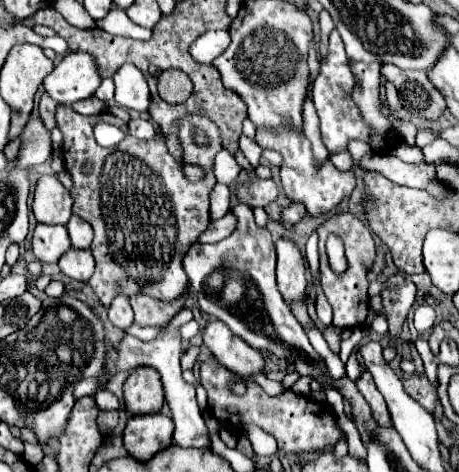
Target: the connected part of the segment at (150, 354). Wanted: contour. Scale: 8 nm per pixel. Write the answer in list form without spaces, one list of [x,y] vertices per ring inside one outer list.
[[[183,308],[179,310],[165,326],[161,326],[161,336],[157,336],[155,340],[151,342],[141,342],[139,338],[123,338],[119,342],[119,346],[109,352],[105,356],[105,372],[101,376],[93,376],[93,378],[83,378],[77,388],[75,388],[75,398],[81,398],[81,396],[93,396],[101,386],[105,386],[117,372],[129,372],[133,370],[135,366],[141,366],[141,364],[147,364],[147,366],[153,366],[159,374],[161,374],[161,382],[163,382],[163,390],[165,390],[165,400],[171,408],[171,414],[173,414],[173,422],[175,422],[175,432],[173,432],[173,442],[187,448],[187,446],[195,446],[195,448],[205,448],[209,446],[209,436],[207,436],[207,426],[203,422],[203,416],[201,416],[201,410],[197,406],[197,398],[195,398],[195,386],[185,382],[183,376],[181,376],[181,364],[179,364],[179,358],[181,358],[181,352],[183,352],[183,346],[181,346],[181,334],[179,334],[179,328],[189,322],[193,318],[191,310]]]

